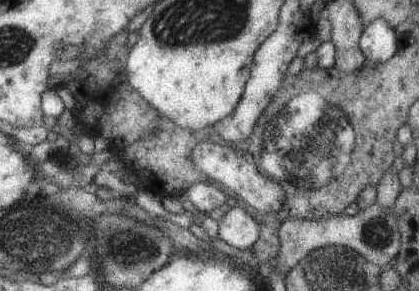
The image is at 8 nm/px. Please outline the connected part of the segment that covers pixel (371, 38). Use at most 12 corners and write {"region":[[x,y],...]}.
{"region":[[385,19],[362,30],[358,47],[366,61],[384,63],[400,40]]}

